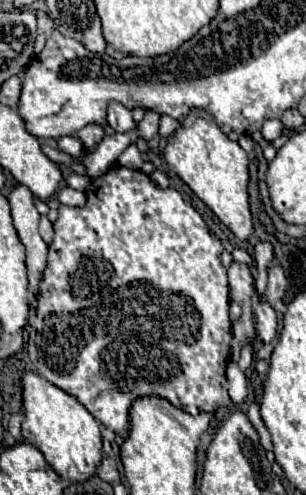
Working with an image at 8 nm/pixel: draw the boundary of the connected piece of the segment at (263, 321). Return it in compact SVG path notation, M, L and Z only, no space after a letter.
M256 301L254 303L254 315L256 315L256 329L258 335L264 343L274 341L276 331L278 331L278 319L276 311L266 303L266 301Z

